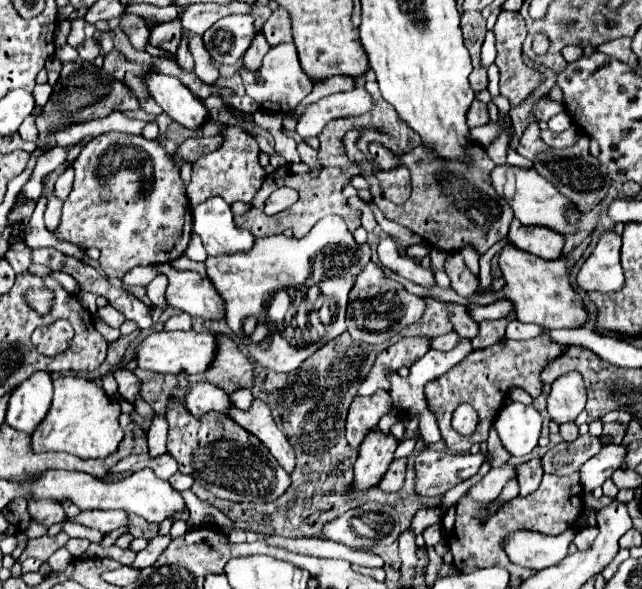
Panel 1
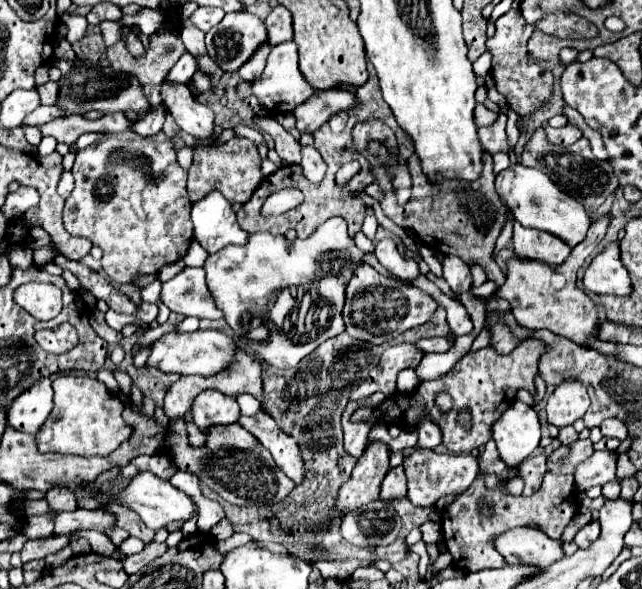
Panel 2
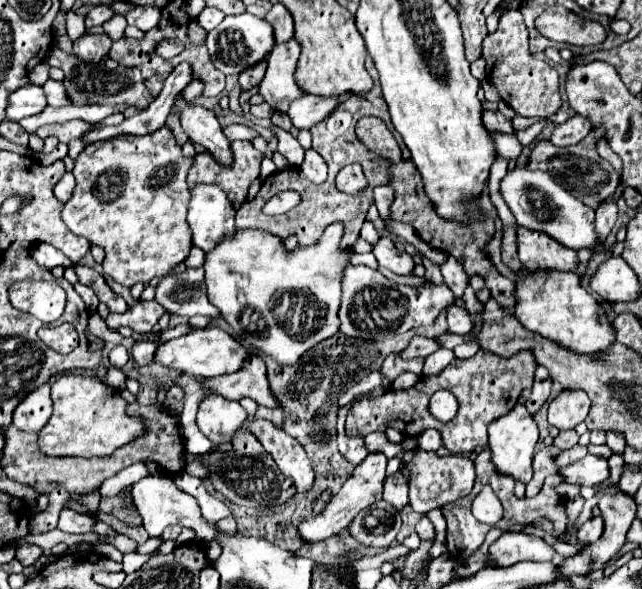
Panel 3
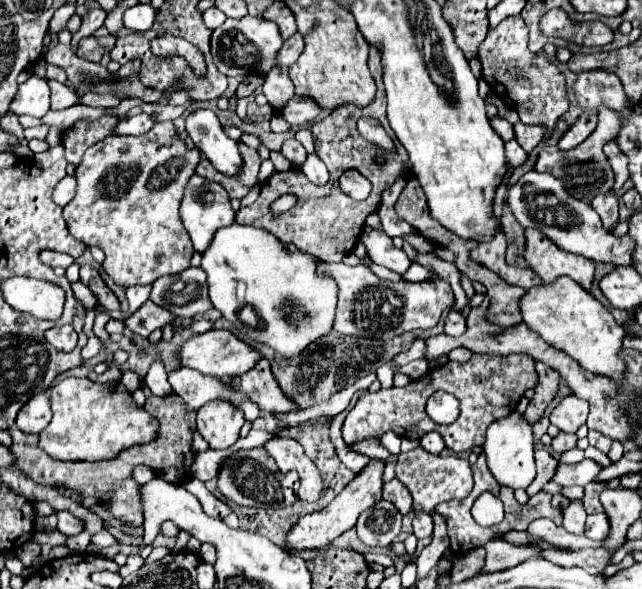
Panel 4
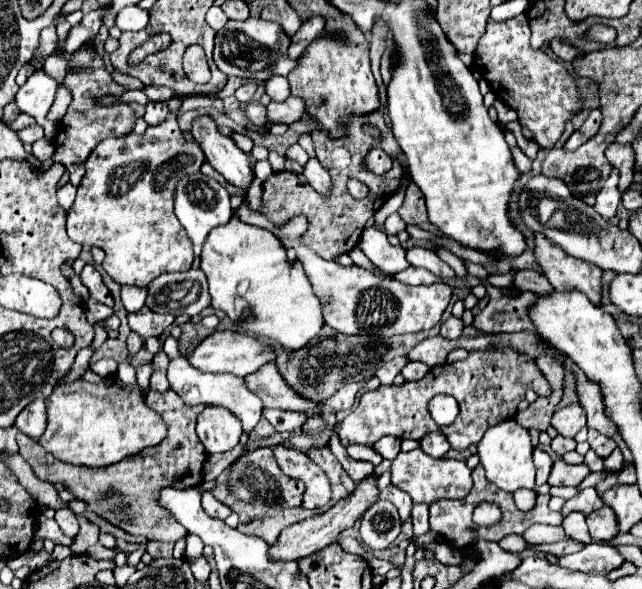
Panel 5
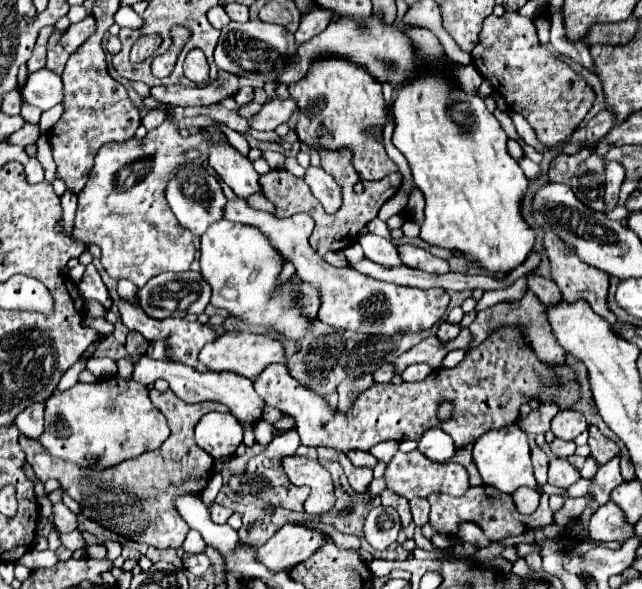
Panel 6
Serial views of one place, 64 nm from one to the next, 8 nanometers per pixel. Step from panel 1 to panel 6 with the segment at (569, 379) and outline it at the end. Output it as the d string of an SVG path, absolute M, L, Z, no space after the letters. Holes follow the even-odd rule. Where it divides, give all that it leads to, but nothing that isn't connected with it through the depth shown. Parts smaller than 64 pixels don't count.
M560 410L552 420L552 432L560 440L574 440L588 428L586 418L578 410Z

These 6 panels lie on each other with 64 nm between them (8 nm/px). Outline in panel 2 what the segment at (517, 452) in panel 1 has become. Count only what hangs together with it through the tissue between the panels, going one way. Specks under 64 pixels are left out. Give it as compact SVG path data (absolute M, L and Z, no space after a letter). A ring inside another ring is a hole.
M516 400L512 408L492 424L492 440L496 442L500 460L504 460L508 468L518 470L540 442L538 414L534 408Z

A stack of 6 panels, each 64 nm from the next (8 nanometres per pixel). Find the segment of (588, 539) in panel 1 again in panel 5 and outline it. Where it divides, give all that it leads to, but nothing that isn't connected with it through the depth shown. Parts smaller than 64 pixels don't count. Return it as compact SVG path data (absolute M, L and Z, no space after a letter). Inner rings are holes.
M604 506L596 512L592 512L588 518L588 530L590 530L590 536L596 538L596 540L604 540L604 542L610 542L612 538L618 536L620 528L618 528L618 518L616 514L612 512L612 508Z

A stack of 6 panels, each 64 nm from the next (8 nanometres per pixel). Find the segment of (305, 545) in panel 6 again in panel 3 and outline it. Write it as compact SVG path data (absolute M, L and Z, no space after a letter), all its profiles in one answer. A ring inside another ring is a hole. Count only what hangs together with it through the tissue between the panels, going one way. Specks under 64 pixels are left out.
M370 454L362 464L358 464L354 474L352 474L352 478L344 482L342 490L328 502L324 512L306 516L300 522L300 528L298 528L300 530L300 538L306 540L306 542L328 540L328 538L336 536L338 532L346 530L360 510L370 508L374 502L380 502L382 500L382 484L384 484L384 478L386 478L386 462L388 460L386 460L384 454Z

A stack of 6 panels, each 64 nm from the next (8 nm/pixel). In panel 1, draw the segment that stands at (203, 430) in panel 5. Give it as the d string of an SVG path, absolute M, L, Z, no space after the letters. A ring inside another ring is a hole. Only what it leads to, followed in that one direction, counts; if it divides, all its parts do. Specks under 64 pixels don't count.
M186 374L178 376L178 384L188 392L186 408L192 416L200 418L208 412L218 412L218 414L230 416L232 400L226 392L220 392L220 388L216 388L212 384L188 384Z

